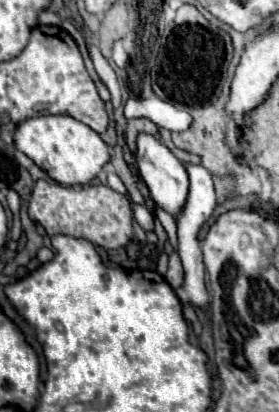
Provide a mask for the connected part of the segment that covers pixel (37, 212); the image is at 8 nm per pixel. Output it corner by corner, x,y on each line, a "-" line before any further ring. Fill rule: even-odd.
36,181
32,199
28,203
28,213
38,221
46,233
52,235
70,235
86,239
104,249
118,249
132,241
132,207
130,201
106,185
84,185
84,187
66,187
60,183

